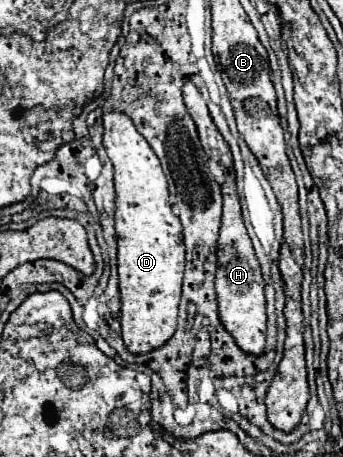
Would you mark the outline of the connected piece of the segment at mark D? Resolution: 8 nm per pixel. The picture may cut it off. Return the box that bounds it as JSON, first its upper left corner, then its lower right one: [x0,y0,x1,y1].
[104,112,184,354]

